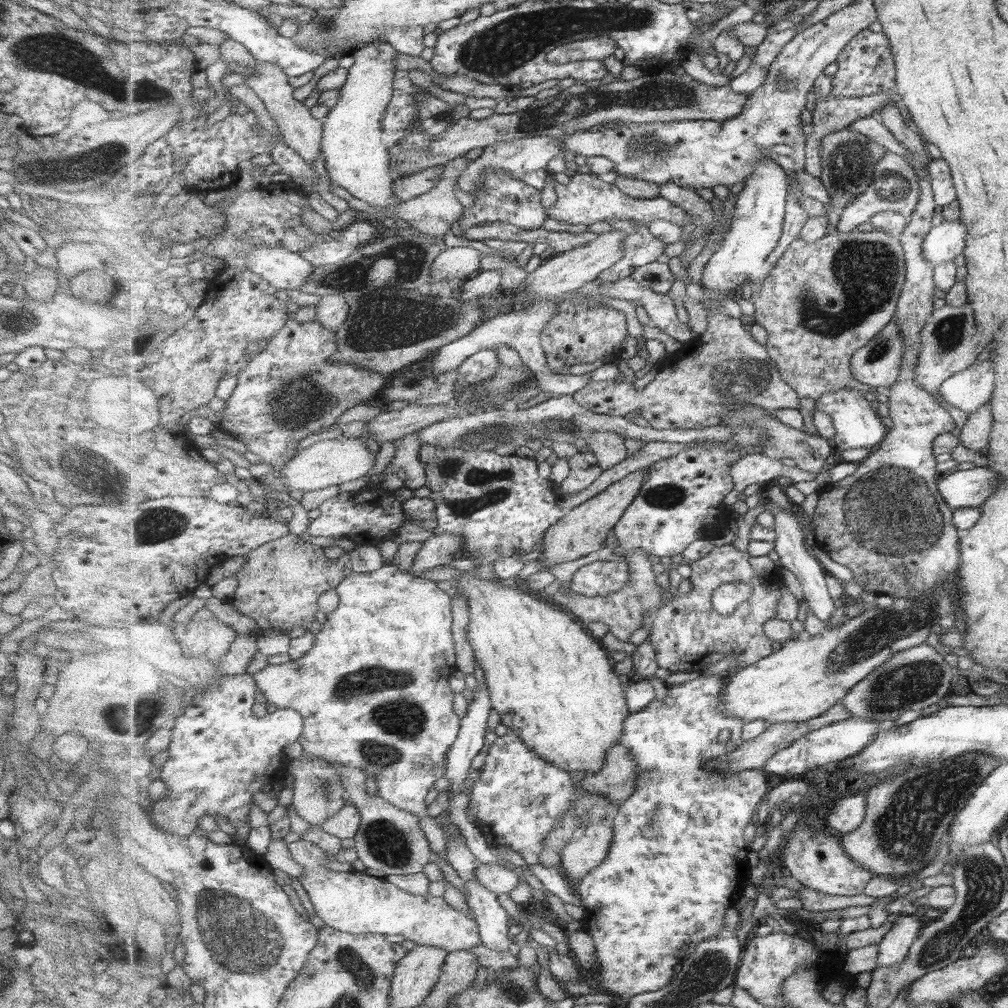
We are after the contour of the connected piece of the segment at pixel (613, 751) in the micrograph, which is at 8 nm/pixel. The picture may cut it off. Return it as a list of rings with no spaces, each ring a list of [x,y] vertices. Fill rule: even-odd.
[[[619,743],[609,748],[603,769],[595,773],[573,773],[574,786],[591,794],[607,796],[615,805],[623,804],[636,790],[639,768],[629,748]]]

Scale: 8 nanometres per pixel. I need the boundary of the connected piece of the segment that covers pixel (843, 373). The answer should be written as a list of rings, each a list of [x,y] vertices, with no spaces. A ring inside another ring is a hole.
[[[873,229],[869,232],[862,232],[855,230],[851,234],[838,234],[832,233],[823,237],[818,241],[805,241],[801,237],[797,237],[791,247],[785,251],[781,260],[777,261],[777,267],[771,271],[771,274],[765,277],[765,281],[757,283],[753,286],[752,302],[755,304],[757,312],[757,323],[761,324],[769,332],[769,340],[767,341],[767,350],[769,350],[769,356],[771,360],[778,364],[779,370],[783,374],[783,378],[797,390],[799,396],[801,396],[801,412],[805,416],[806,428],[811,434],[818,434],[818,429],[816,428],[813,420],[813,412],[816,408],[816,400],[823,395],[839,391],[841,389],[859,389],[859,391],[865,392],[879,392],[879,400],[884,400],[887,402],[888,394],[885,389],[878,387],[871,387],[870,385],[857,380],[852,373],[852,359],[854,354],[864,346],[867,346],[877,336],[883,329],[887,328],[887,325],[891,323],[898,311],[898,303],[900,302],[900,296],[902,295],[902,290],[904,284],[906,283],[906,253],[905,248],[903,248],[902,242],[899,237],[889,236],[887,232],[881,232],[881,230]]]

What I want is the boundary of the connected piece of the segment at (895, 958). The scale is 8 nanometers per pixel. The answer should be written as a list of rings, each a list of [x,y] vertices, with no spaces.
[[[900,914],[892,928],[879,943],[877,968],[899,966],[899,962],[903,962],[909,956],[911,946],[919,938],[922,928],[919,914]]]

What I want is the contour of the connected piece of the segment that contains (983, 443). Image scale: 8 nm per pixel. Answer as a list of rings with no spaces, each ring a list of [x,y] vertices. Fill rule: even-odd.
[[[990,402],[967,416],[966,423],[958,432],[960,440],[967,448],[977,452],[988,448],[995,424],[995,416],[991,408]]]

